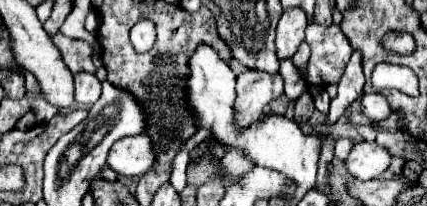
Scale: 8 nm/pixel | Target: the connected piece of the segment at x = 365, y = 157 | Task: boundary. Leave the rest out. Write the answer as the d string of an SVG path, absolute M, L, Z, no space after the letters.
M361 141L357 143L347 159L347 169L355 179L369 181L377 179L383 171L387 171L391 165L391 153L387 147L377 145L375 141Z

